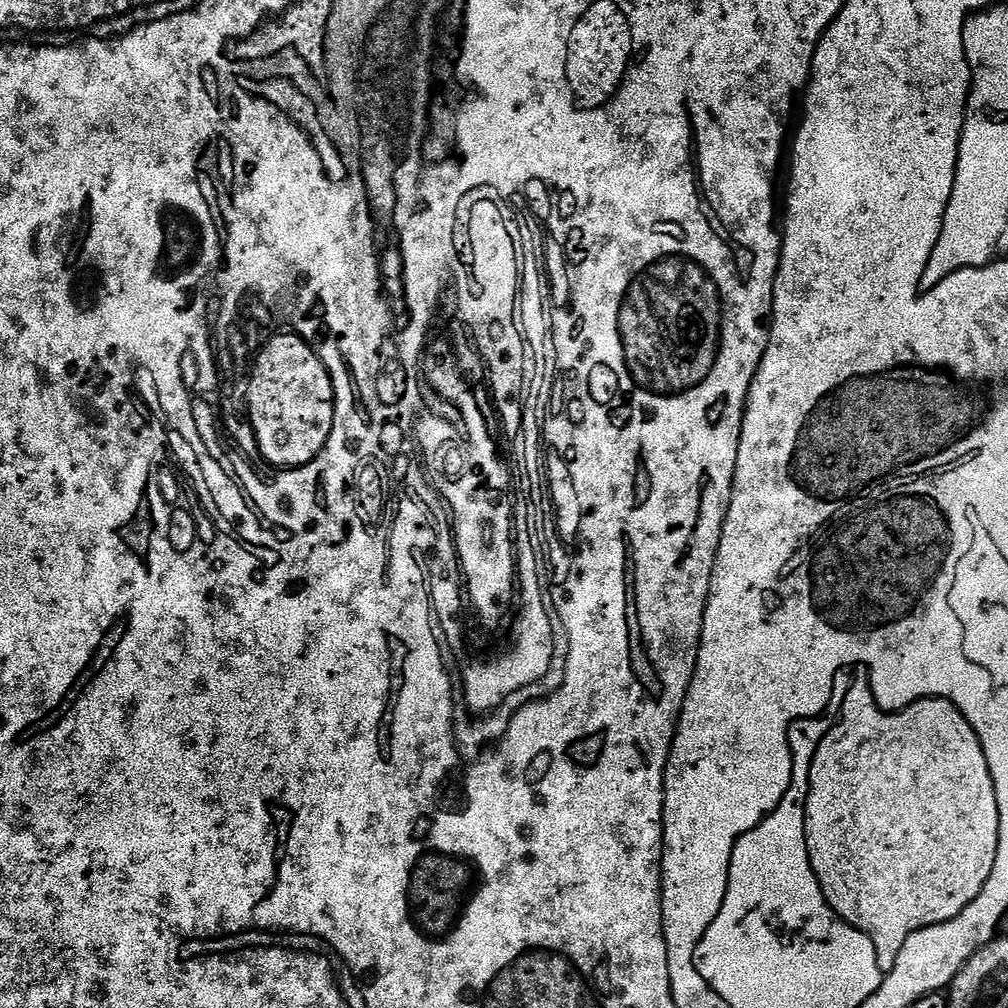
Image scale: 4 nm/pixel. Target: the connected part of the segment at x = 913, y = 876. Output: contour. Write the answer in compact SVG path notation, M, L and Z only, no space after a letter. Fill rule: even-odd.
M861 675L853 679L842 702L842 710L838 717L840 728L836 728L836 732L832 732L832 736L824 740L824 748L820 748L820 756L816 756L816 768L812 768L812 804L804 807L806 850L810 854L810 866L830 907L846 923L866 934L870 942L874 942L874 954L878 958L880 971L890 974L910 934L958 918L958 914L962 914L962 910L966 910L966 906L970 906L970 902L974 902L974 898L982 894L982 886L986 886L986 878L990 878L990 870L994 870L994 858L998 858L1000 815L998 798L994 794L994 782L987 756L982 750L982 742L974 734L970 722L966 722L966 718L958 710L958 706L942 698L930 698L914 702L901 712L884 712L876 705L876 694L869 677Z

